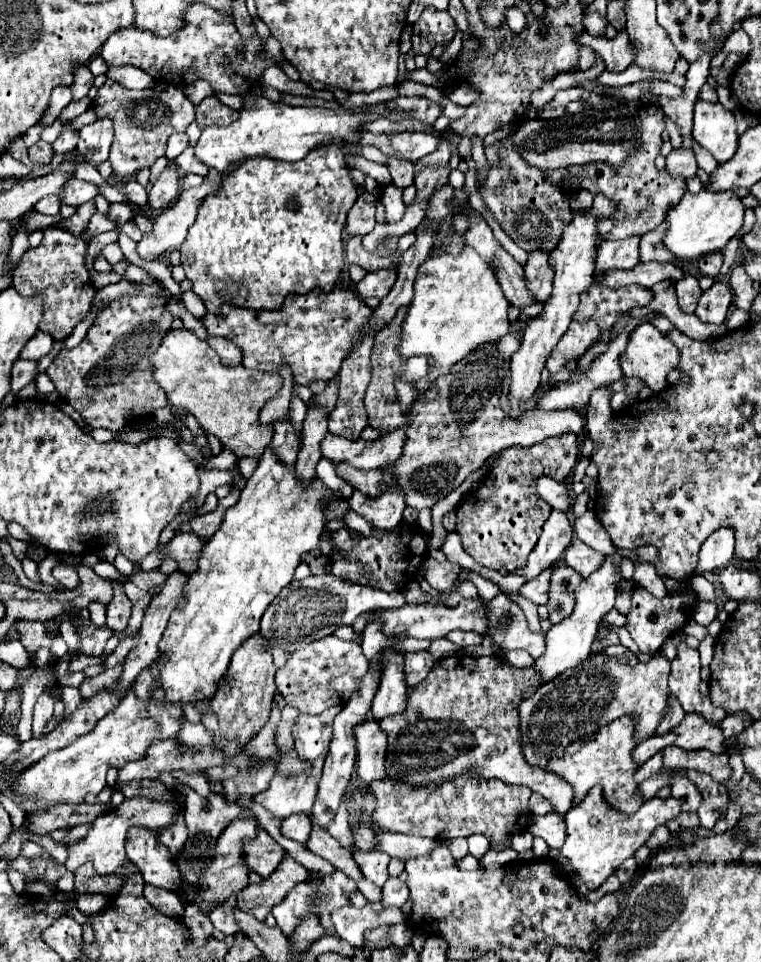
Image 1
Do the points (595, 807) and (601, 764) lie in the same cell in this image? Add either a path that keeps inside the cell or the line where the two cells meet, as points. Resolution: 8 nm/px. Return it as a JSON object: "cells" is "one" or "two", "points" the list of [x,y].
{"cells":"two","points":[[572,805],[577,805],[587,795],[587,792],[595,786],[600,787],[604,801],[616,813],[634,814],[645,802]]}

